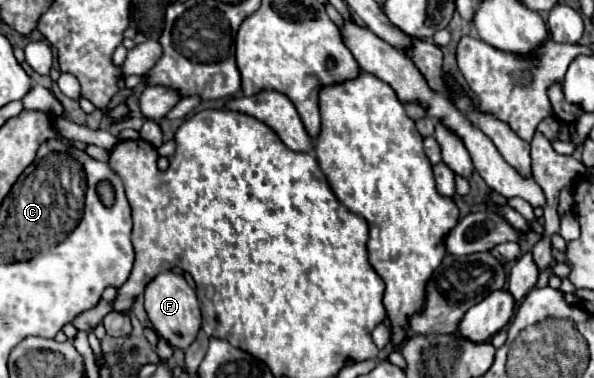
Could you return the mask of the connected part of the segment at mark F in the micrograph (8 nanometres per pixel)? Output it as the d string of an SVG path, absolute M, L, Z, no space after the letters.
M160 272L146 286L144 308L146 308L146 314L148 314L154 330L158 332L158 336L162 336L170 346L186 350L194 342L194 338L200 330L200 306L196 300L196 292L188 286L184 276L178 276L174 272Z

